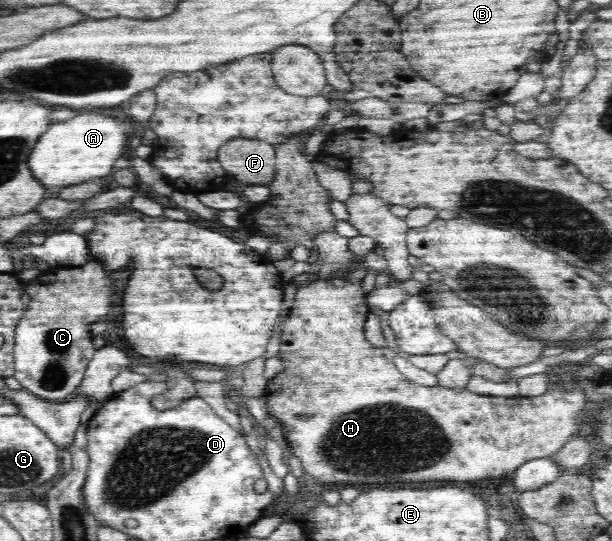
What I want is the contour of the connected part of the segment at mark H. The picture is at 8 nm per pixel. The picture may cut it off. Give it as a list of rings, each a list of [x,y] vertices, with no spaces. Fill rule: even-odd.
[[[333,278],[331,280],[312,281],[308,286],[298,288],[294,306],[288,314],[288,318],[281,322],[280,336],[280,359],[284,361],[284,368],[276,378],[269,381],[265,390],[265,401],[270,416],[274,416],[282,425],[283,433],[289,443],[291,452],[298,457],[306,476],[309,476],[314,485],[322,484],[325,487],[348,487],[348,486],[380,486],[380,488],[396,488],[410,482],[472,482],[486,478],[496,478],[504,475],[510,470],[516,470],[525,462],[551,457],[557,453],[572,436],[576,436],[579,426],[589,420],[588,412],[591,403],[586,399],[582,389],[560,392],[550,390],[538,397],[488,397],[485,395],[473,394],[470,390],[454,391],[450,388],[435,385],[424,386],[405,378],[395,366],[395,359],[400,352],[390,347],[375,347],[368,342],[364,334],[366,318],[371,314],[367,299],[362,291],[362,280],[351,282],[346,278]]]

